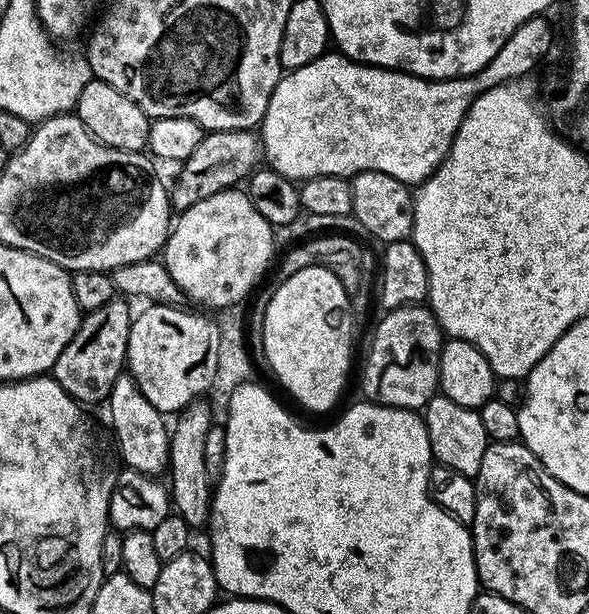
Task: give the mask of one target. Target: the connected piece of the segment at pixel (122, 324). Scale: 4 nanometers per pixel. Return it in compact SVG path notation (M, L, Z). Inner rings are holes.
M114 297L107 305L82 314L81 323L75 329L75 337L67 341L63 353L53 366L51 377L71 398L82 405L104 404L109 398L115 381L126 370L125 354L129 330L133 324L130 304L124 298Z

